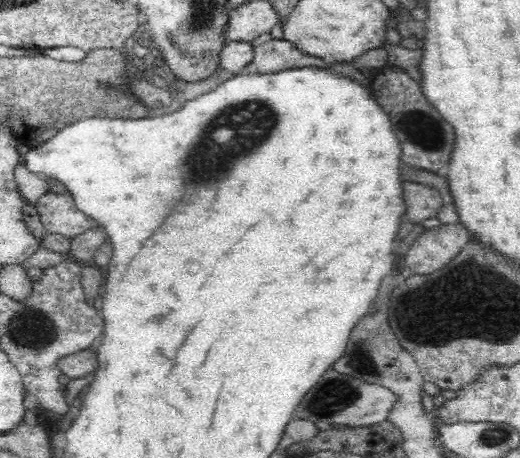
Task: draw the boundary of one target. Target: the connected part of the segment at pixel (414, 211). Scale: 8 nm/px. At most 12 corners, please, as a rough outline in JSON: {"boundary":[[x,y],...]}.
{"boundary":[[403,181],[405,212],[411,222],[437,216],[439,191]]}

